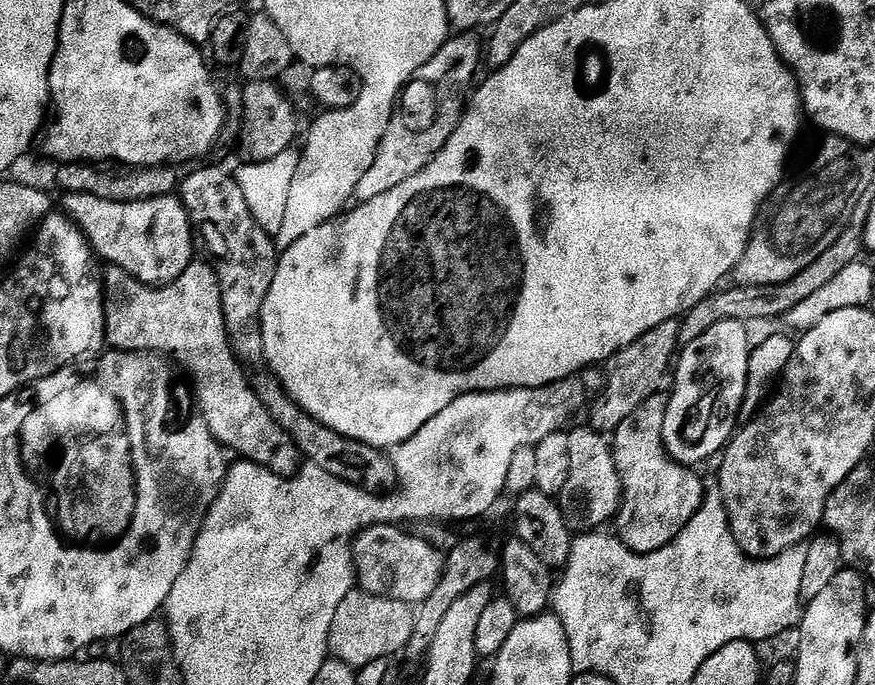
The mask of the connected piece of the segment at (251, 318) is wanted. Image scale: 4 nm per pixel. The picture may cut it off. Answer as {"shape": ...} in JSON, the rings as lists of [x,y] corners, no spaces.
{"shape":[[[200,168],[197,172],[190,173],[185,180],[183,177],[179,181],[178,195],[184,204],[184,209],[188,212],[199,243],[201,240],[205,250],[212,255],[210,260],[215,267],[216,277],[222,290],[222,314],[226,318],[228,341],[236,359],[247,369],[248,385],[254,390],[258,402],[262,402],[262,406],[266,406],[270,418],[274,418],[274,422],[278,422],[278,426],[282,426],[282,430],[286,430],[286,434],[290,434],[290,438],[296,444],[301,457],[307,463],[322,466],[322,470],[326,470],[326,474],[334,474],[334,478],[338,478],[355,488],[361,488],[364,492],[387,493],[393,487],[396,478],[396,471],[392,466],[391,459],[381,449],[358,442],[354,438],[346,438],[342,434],[330,430],[322,422],[318,422],[288,395],[287,390],[280,385],[280,381],[272,375],[271,371],[264,369],[266,361],[262,346],[260,315],[262,314],[262,306],[266,302],[266,294],[270,294],[270,286],[274,282],[278,249],[275,239],[268,235],[251,214],[250,207],[246,204],[245,195],[242,194],[242,189],[238,186],[235,175],[228,173],[227,176],[220,168]]]}

